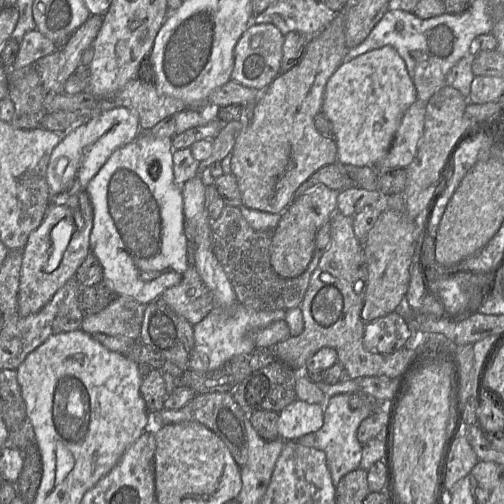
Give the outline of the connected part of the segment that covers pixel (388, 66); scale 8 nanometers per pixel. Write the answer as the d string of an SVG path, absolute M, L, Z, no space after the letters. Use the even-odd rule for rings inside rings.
M383 46L345 60L329 78L321 107L333 127L337 163L341 166L374 166L383 159L404 112L417 99L406 63L393 47Z

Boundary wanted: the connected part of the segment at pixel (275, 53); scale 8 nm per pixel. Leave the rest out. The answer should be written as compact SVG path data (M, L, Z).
M252 22L243 32L234 49L231 80L256 91L263 91L281 73L284 35L273 24Z

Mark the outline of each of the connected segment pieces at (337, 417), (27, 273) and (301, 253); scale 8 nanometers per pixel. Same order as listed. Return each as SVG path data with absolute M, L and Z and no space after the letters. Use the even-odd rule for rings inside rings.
M357 391L351 395L358 395L361 400L366 401L365 405L353 410L349 405L349 394L337 394L329 397L324 406L322 427L318 431L308 433L297 440L303 446L321 450L326 454L327 466L335 487L344 475L360 468L362 444L357 439L357 429L360 423L373 412L390 408L386 407L385 403L378 401L373 396L364 392Z
M87 192L78 195L62 194L50 201L48 210L41 224L30 233L23 249L22 270L18 289L18 312L25 317L40 311L71 278L91 252L90 234L93 227L93 207Z
M318 185L293 199L281 213L270 245L270 262L279 276L295 278L307 269L314 253L316 232L325 222L330 221L336 212L338 194L337 190Z

